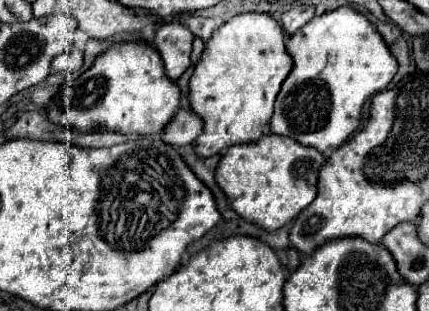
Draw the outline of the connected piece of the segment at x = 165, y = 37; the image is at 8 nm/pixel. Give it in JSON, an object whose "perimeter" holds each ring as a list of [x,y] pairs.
{"perimeter":[[[178,21],[166,23],[156,31],[154,45],[164,59],[164,71],[168,79],[176,81],[190,67],[192,41],[194,33],[188,29],[188,25]]]}

